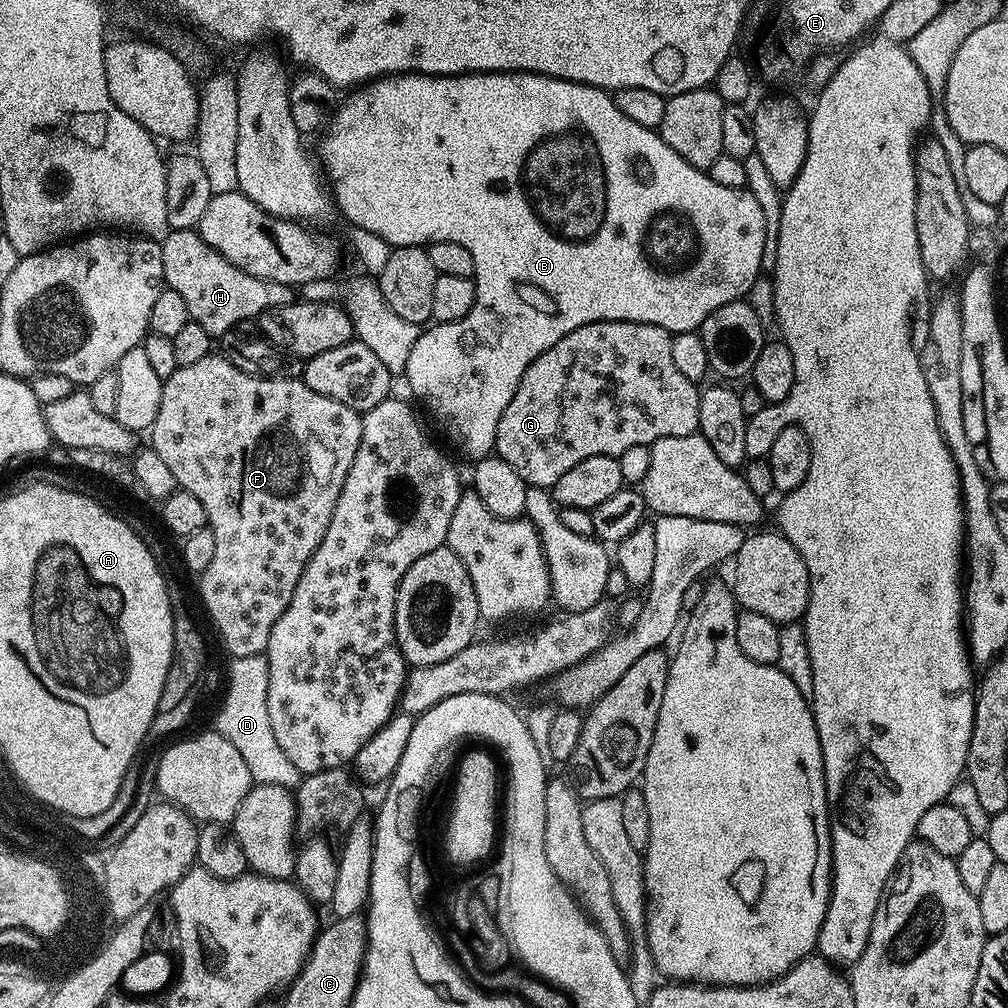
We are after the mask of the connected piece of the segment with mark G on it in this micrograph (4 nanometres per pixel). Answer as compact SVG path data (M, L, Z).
M603 320L578 326L578 330L554 342L550 350L538 354L538 358L526 366L526 374L522 374L522 382L518 382L514 398L510 398L510 406L506 406L502 418L498 418L495 455L510 462L531 487L551 490L562 474L567 474L585 458L618 458L622 450L630 450L630 446L651 446L662 438L697 435L701 389L697 381L685 378L674 366L670 351L672 337L673 333L662 326L646 322Z

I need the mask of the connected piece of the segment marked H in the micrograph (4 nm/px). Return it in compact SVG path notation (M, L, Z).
M190 228L171 230L164 237L160 249L165 285L178 290L186 302L189 321L202 326L202 330L214 338L226 334L226 330L238 322L258 318L272 308L293 303L294 292L289 285L263 280L254 274L246 274L246 270L238 270L238 266L222 258L218 250L208 245L199 231Z

